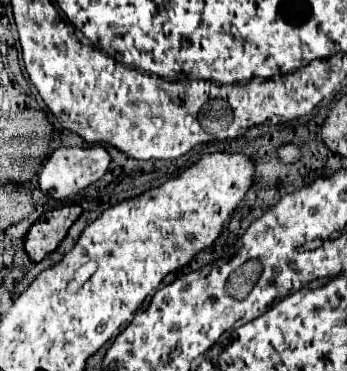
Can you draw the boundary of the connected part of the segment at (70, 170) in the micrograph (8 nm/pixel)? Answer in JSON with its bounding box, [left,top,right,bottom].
[38,145,112,199]

